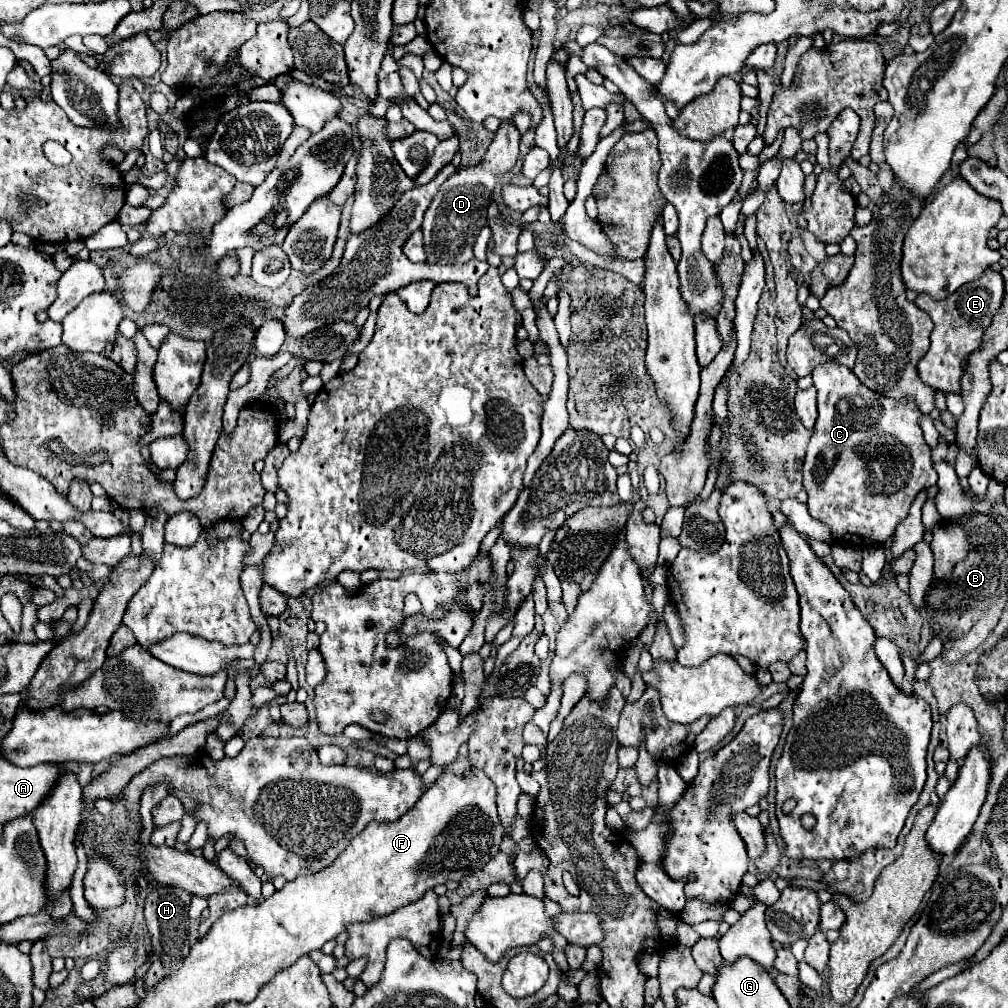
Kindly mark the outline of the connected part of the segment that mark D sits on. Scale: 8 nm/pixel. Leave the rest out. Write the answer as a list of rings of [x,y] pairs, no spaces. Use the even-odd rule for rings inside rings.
[[[504,120],[488,146],[484,162],[480,166],[464,168],[452,174],[434,196],[432,206],[424,214],[422,234],[424,234],[424,250],[428,254],[428,264],[464,264],[472,260],[472,244],[478,232],[486,226],[488,206],[492,202],[492,190],[496,186],[496,178],[514,168],[518,158],[520,132],[512,120]]]

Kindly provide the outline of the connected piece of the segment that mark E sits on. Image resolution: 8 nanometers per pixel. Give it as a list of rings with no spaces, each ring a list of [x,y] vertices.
[[[986,270],[982,278],[960,286],[960,290],[956,290],[950,298],[944,298],[942,302],[940,300],[934,302],[928,294],[918,294],[916,306],[928,312],[934,322],[934,330],[930,334],[932,346],[928,354],[918,362],[918,372],[924,384],[942,392],[956,392],[956,394],[960,392],[960,376],[962,376],[960,364],[970,352],[974,352],[980,346],[982,334],[992,324],[992,318],[1000,310],[1002,298],[1004,298],[1004,280],[1000,272],[994,270]]]

